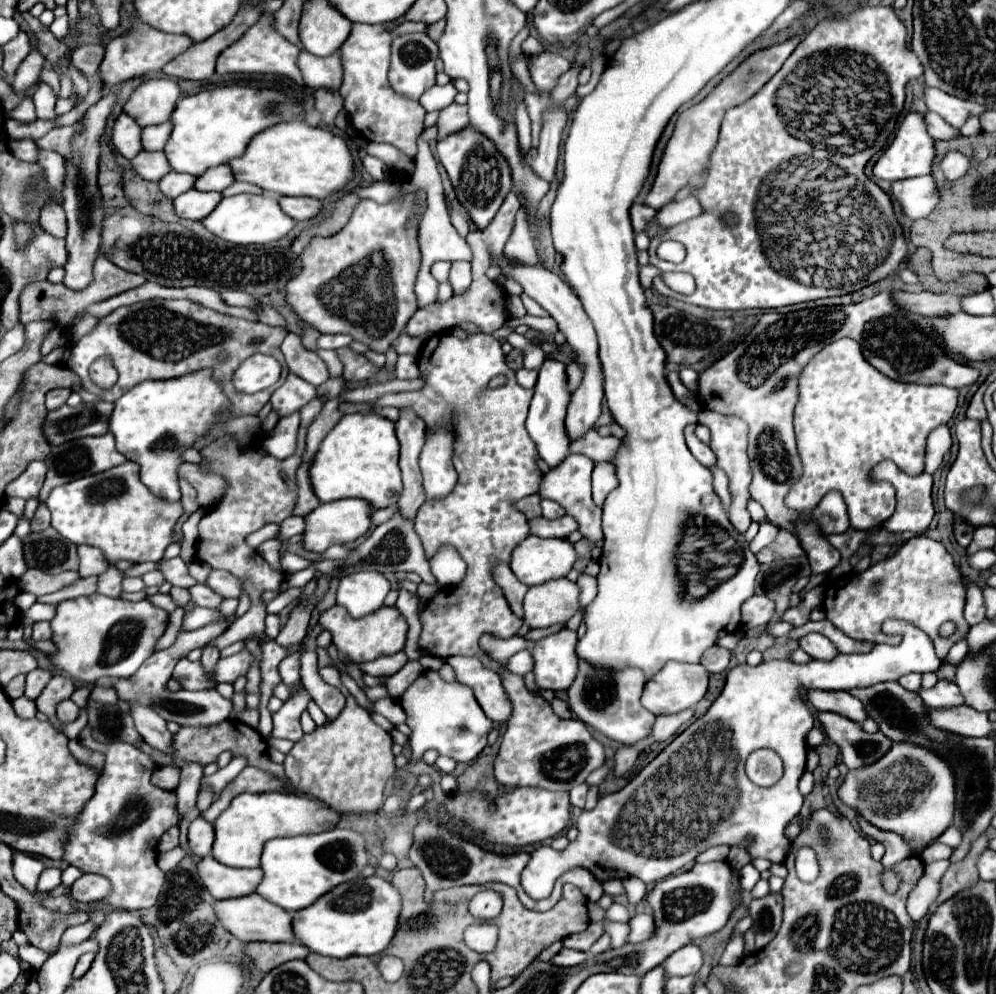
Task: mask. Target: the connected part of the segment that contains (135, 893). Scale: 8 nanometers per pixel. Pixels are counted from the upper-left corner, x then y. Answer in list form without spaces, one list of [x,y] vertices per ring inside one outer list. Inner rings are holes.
[[[90,739],[90,749],[104,753],[106,763],[96,781],[94,795],[88,799],[82,813],[74,819],[76,823],[64,837],[62,861],[82,871],[108,877],[114,889],[102,901],[112,909],[140,911],[152,907],[166,881],[164,871],[156,865],[156,847],[160,837],[178,823],[178,797],[174,791],[164,791],[150,783],[158,765],[138,747],[128,743],[96,743]]]

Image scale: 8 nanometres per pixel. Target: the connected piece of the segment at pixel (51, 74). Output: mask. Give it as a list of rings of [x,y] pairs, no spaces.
[[[44,67],[40,74],[40,79],[49,84],[54,92],[58,92],[60,90],[59,75],[48,67]]]

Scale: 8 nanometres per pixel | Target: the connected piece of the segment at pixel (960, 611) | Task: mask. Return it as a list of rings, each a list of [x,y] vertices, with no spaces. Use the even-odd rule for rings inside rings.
[[[926,535],[912,537],[906,541],[892,557],[870,565],[862,573],[850,573],[836,583],[828,583],[824,597],[826,619],[832,621],[834,627],[844,631],[852,639],[874,641],[874,643],[900,643],[898,637],[888,637],[882,633],[884,619],[904,619],[928,631],[932,641],[936,643],[936,655],[944,659],[950,647],[964,639],[970,625],[964,619],[964,603],[966,603],[966,587],[964,575],[960,567],[954,565],[952,555],[944,549],[940,541],[934,541]],[[946,621],[954,621],[960,631],[952,637],[938,637],[938,627]]]

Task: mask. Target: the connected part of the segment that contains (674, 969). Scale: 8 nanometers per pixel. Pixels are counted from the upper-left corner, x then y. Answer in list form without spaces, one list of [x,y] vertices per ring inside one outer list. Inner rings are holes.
[[[688,943],[688,945],[680,947],[678,951],[674,951],[674,955],[670,955],[662,963],[662,967],[668,971],[668,977],[694,975],[702,967],[702,949],[694,943]]]

